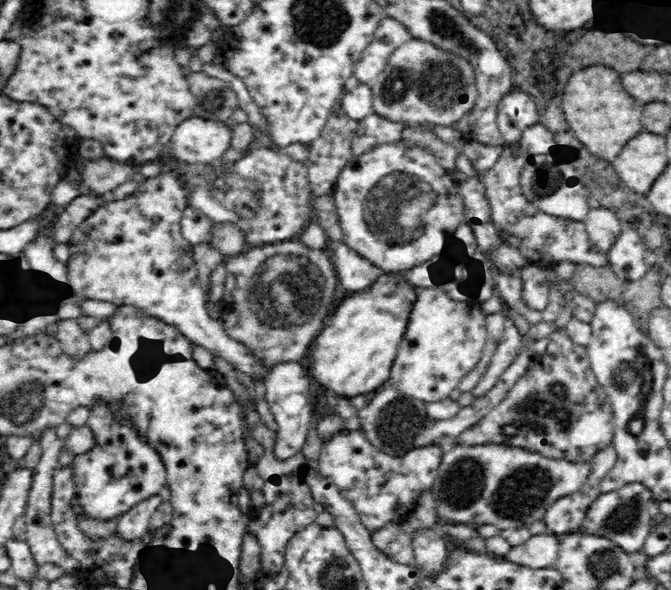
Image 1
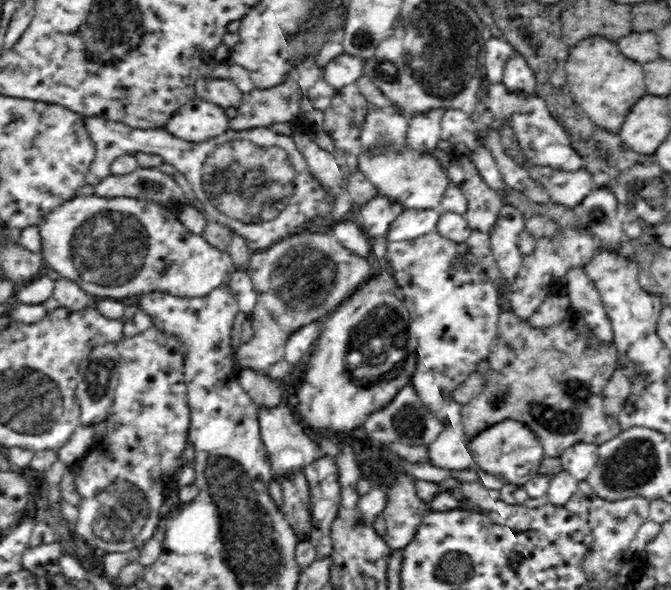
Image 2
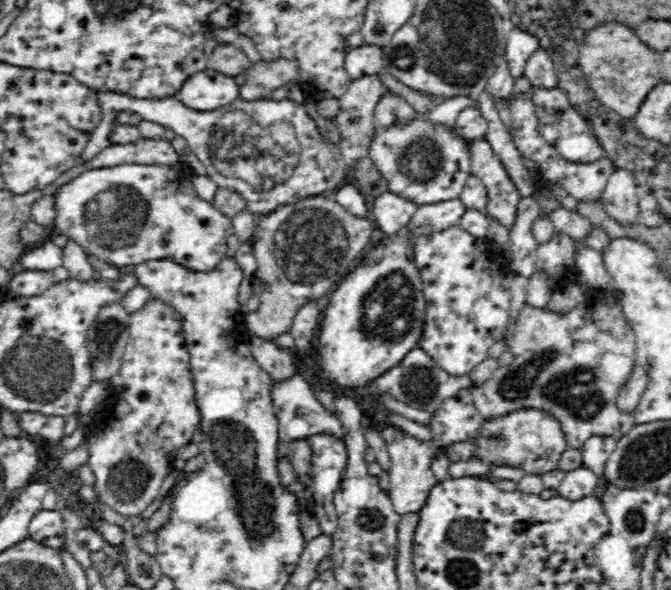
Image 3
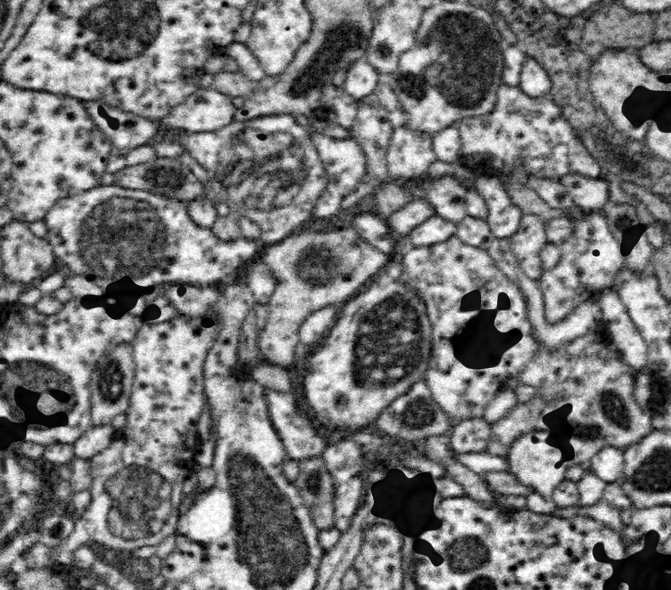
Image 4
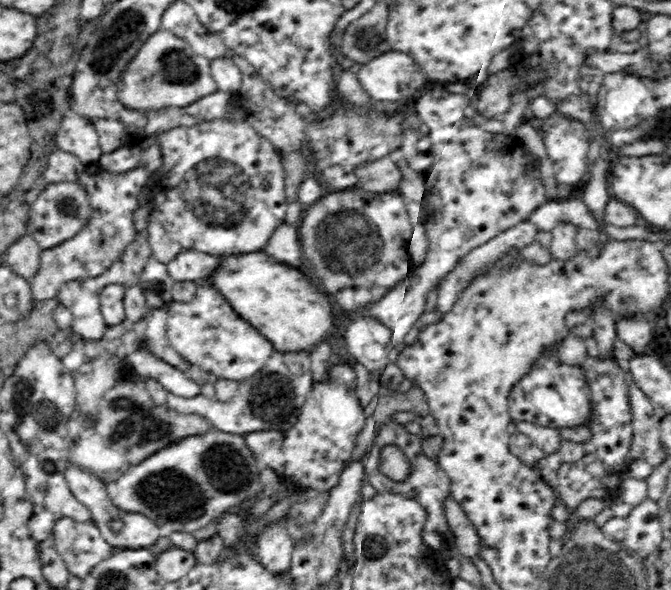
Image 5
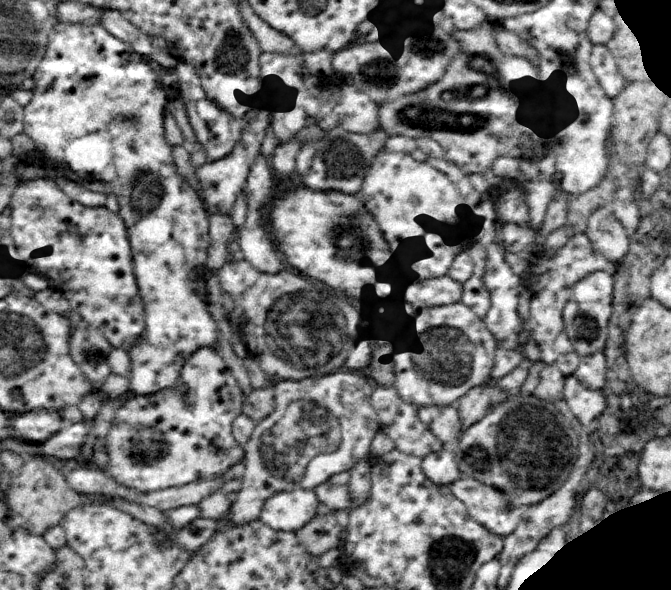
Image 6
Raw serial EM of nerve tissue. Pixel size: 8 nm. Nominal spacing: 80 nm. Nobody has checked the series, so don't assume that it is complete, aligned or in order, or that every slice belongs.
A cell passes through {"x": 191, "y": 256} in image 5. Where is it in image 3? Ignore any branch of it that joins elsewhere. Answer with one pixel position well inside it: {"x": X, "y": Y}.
{"x": 428, "y": 219}

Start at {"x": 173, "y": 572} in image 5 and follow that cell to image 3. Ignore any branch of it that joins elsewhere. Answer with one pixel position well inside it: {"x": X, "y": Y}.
{"x": 581, "y": 483}

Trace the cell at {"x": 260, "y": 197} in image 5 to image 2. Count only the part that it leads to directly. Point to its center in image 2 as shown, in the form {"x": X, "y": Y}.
{"x": 415, "y": 179}

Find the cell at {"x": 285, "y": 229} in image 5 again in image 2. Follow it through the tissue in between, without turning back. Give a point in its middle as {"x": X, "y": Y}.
{"x": 375, "y": 218}

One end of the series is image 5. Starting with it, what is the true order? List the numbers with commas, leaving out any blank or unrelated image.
5, 1, 6, 3, 2, 4

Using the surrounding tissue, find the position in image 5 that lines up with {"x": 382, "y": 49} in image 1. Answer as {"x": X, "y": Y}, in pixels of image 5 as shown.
{"x": 191, "y": 31}

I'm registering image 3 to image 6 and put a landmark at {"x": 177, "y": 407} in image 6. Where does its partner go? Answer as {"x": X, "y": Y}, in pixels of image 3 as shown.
{"x": 162, "y": 238}

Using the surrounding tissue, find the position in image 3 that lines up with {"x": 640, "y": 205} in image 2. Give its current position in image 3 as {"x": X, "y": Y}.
{"x": 657, "y": 193}

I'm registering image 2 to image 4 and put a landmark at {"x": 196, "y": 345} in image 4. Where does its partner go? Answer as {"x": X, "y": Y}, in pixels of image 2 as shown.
{"x": 181, "y": 352}

